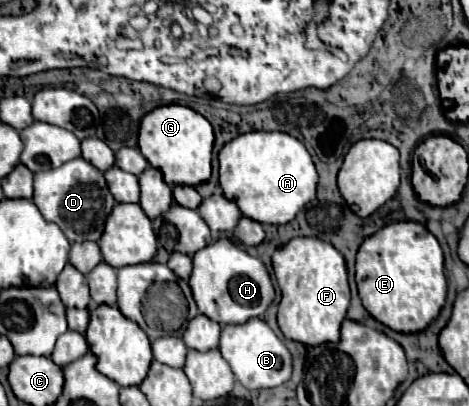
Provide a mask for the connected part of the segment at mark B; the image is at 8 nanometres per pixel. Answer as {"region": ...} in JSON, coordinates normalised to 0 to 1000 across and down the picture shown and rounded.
{"region":[[[531,786],[518,800],[475,800],[467,865],[501,929],[527,958],[578,958],[620,929],[620,874],[599,835],[557,786]]]}

